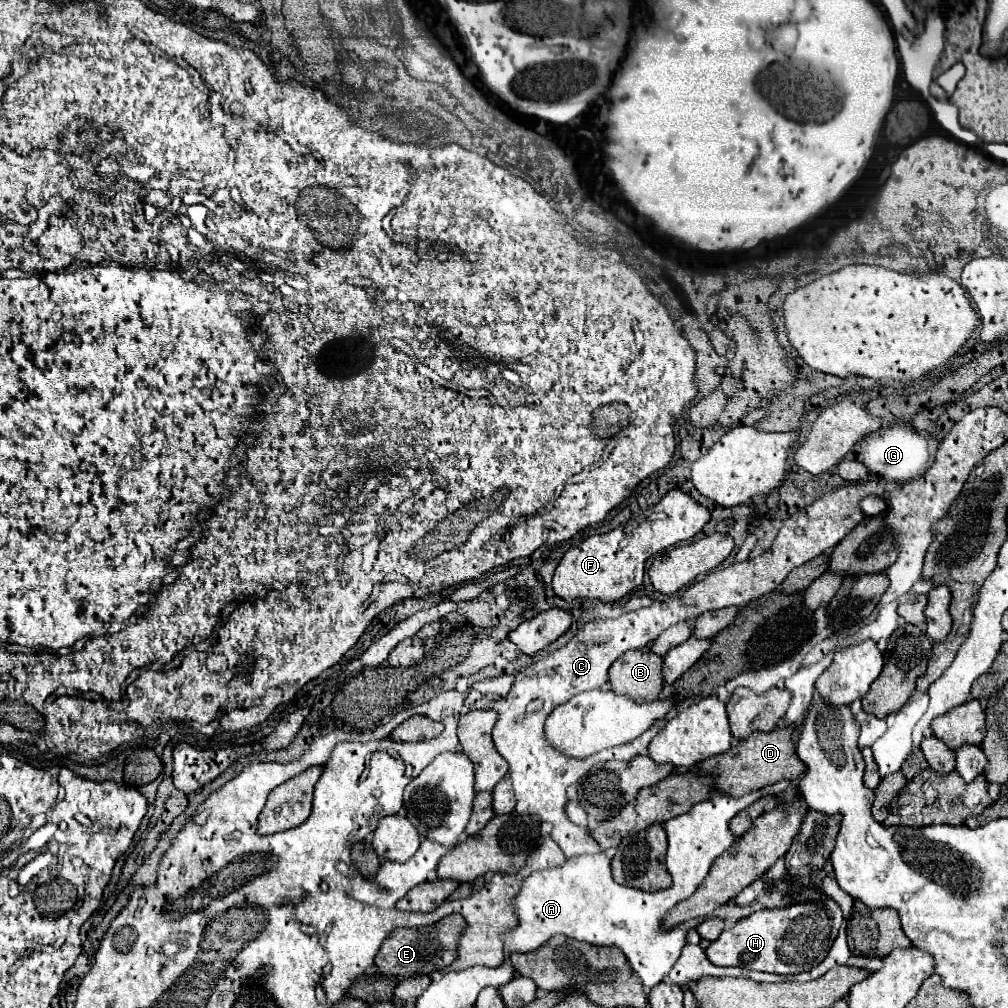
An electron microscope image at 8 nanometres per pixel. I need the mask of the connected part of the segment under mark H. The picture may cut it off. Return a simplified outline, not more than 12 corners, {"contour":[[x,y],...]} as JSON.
{"contour":[[832,899],[764,909],[706,949],[720,967],[802,973],[842,925]]}

